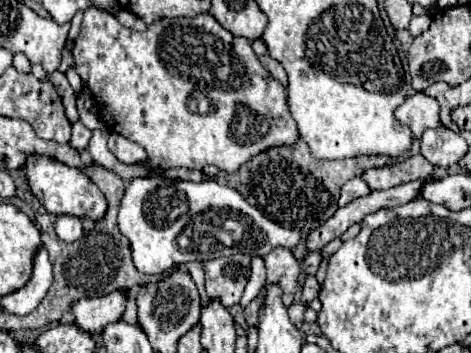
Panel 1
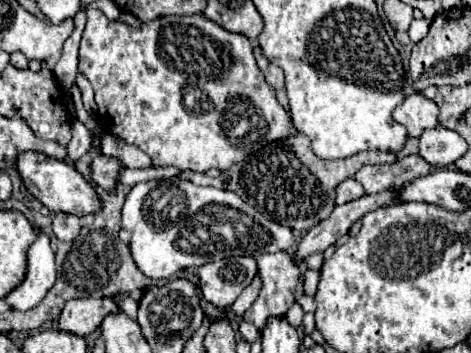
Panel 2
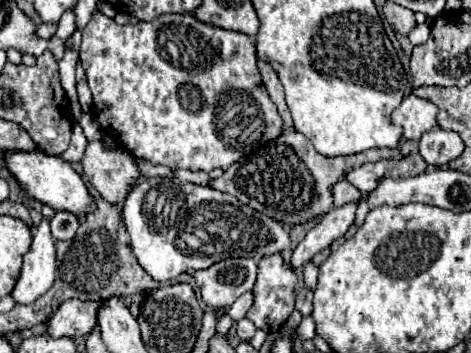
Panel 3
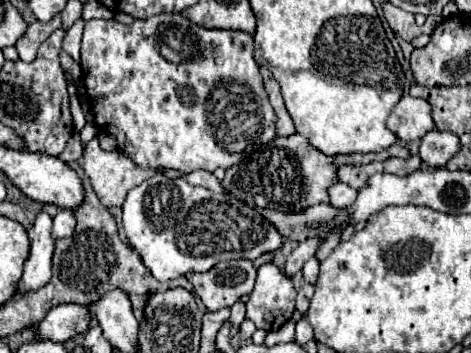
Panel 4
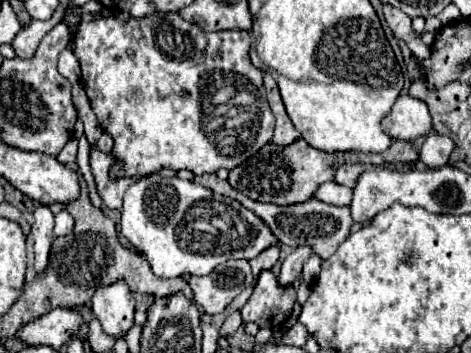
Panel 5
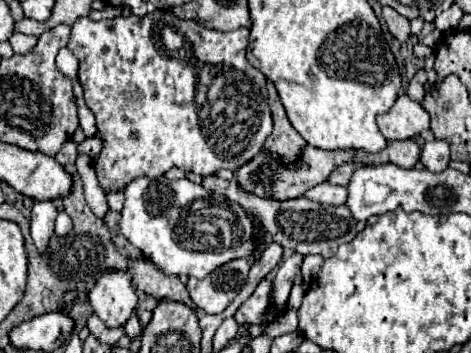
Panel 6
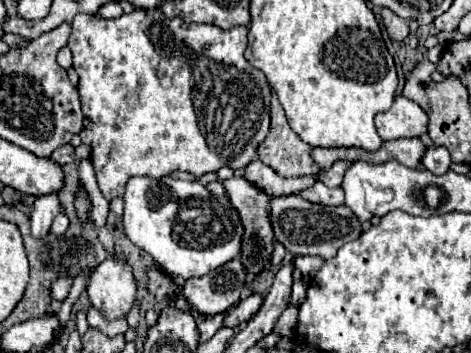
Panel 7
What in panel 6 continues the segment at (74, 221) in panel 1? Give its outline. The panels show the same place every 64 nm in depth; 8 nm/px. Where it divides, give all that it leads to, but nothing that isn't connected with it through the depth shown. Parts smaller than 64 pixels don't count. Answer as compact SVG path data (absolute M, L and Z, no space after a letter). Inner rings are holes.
M60 212L58 214L58 218L56 218L56 234L58 236L66 236L68 232L72 230L72 220L70 220L70 216L66 214L66 212Z

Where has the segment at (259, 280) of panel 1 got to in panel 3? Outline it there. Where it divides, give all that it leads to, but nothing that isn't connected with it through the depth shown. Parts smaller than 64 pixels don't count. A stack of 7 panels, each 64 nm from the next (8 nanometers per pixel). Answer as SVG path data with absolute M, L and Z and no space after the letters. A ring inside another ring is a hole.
M252 292L242 294L242 296L232 304L232 308L228 310L228 314L230 314L232 320L238 320L238 322L240 322L240 320L246 316L246 312L248 312L250 306L252 306Z

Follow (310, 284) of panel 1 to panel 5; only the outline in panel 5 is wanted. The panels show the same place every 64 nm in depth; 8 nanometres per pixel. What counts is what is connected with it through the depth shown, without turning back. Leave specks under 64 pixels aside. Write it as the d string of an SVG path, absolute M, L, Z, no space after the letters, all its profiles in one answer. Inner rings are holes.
M312 254L312 256L306 260L304 270L302 270L302 278L304 278L306 284L312 284L312 282L318 278L318 274L320 274L320 266L322 266L322 258L316 256L316 254Z

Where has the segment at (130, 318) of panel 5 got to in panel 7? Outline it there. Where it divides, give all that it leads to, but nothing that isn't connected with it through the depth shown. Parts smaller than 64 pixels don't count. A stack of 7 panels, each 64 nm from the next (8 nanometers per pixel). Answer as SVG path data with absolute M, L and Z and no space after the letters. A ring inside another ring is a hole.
M116 254L100 262L90 276L88 296L92 306L108 320L128 314L136 300L136 278L132 266Z

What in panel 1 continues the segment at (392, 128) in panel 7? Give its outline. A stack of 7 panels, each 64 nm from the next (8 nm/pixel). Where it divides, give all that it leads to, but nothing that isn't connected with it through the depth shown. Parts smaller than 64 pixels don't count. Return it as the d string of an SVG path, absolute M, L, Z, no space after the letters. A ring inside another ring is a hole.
M416 92L406 98L406 102L394 112L396 120L406 124L414 138L420 138L426 128L438 128L440 118L438 118L438 102L424 92Z

